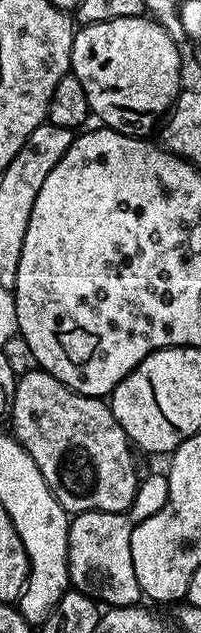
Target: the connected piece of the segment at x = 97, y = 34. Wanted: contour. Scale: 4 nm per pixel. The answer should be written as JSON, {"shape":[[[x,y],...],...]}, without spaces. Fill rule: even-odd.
{"shape":[[[114,18],[114,22],[83,25],[76,32],[70,72],[82,82],[90,113],[103,127],[140,136],[171,109],[182,91],[180,52],[170,34],[153,18]]]}

